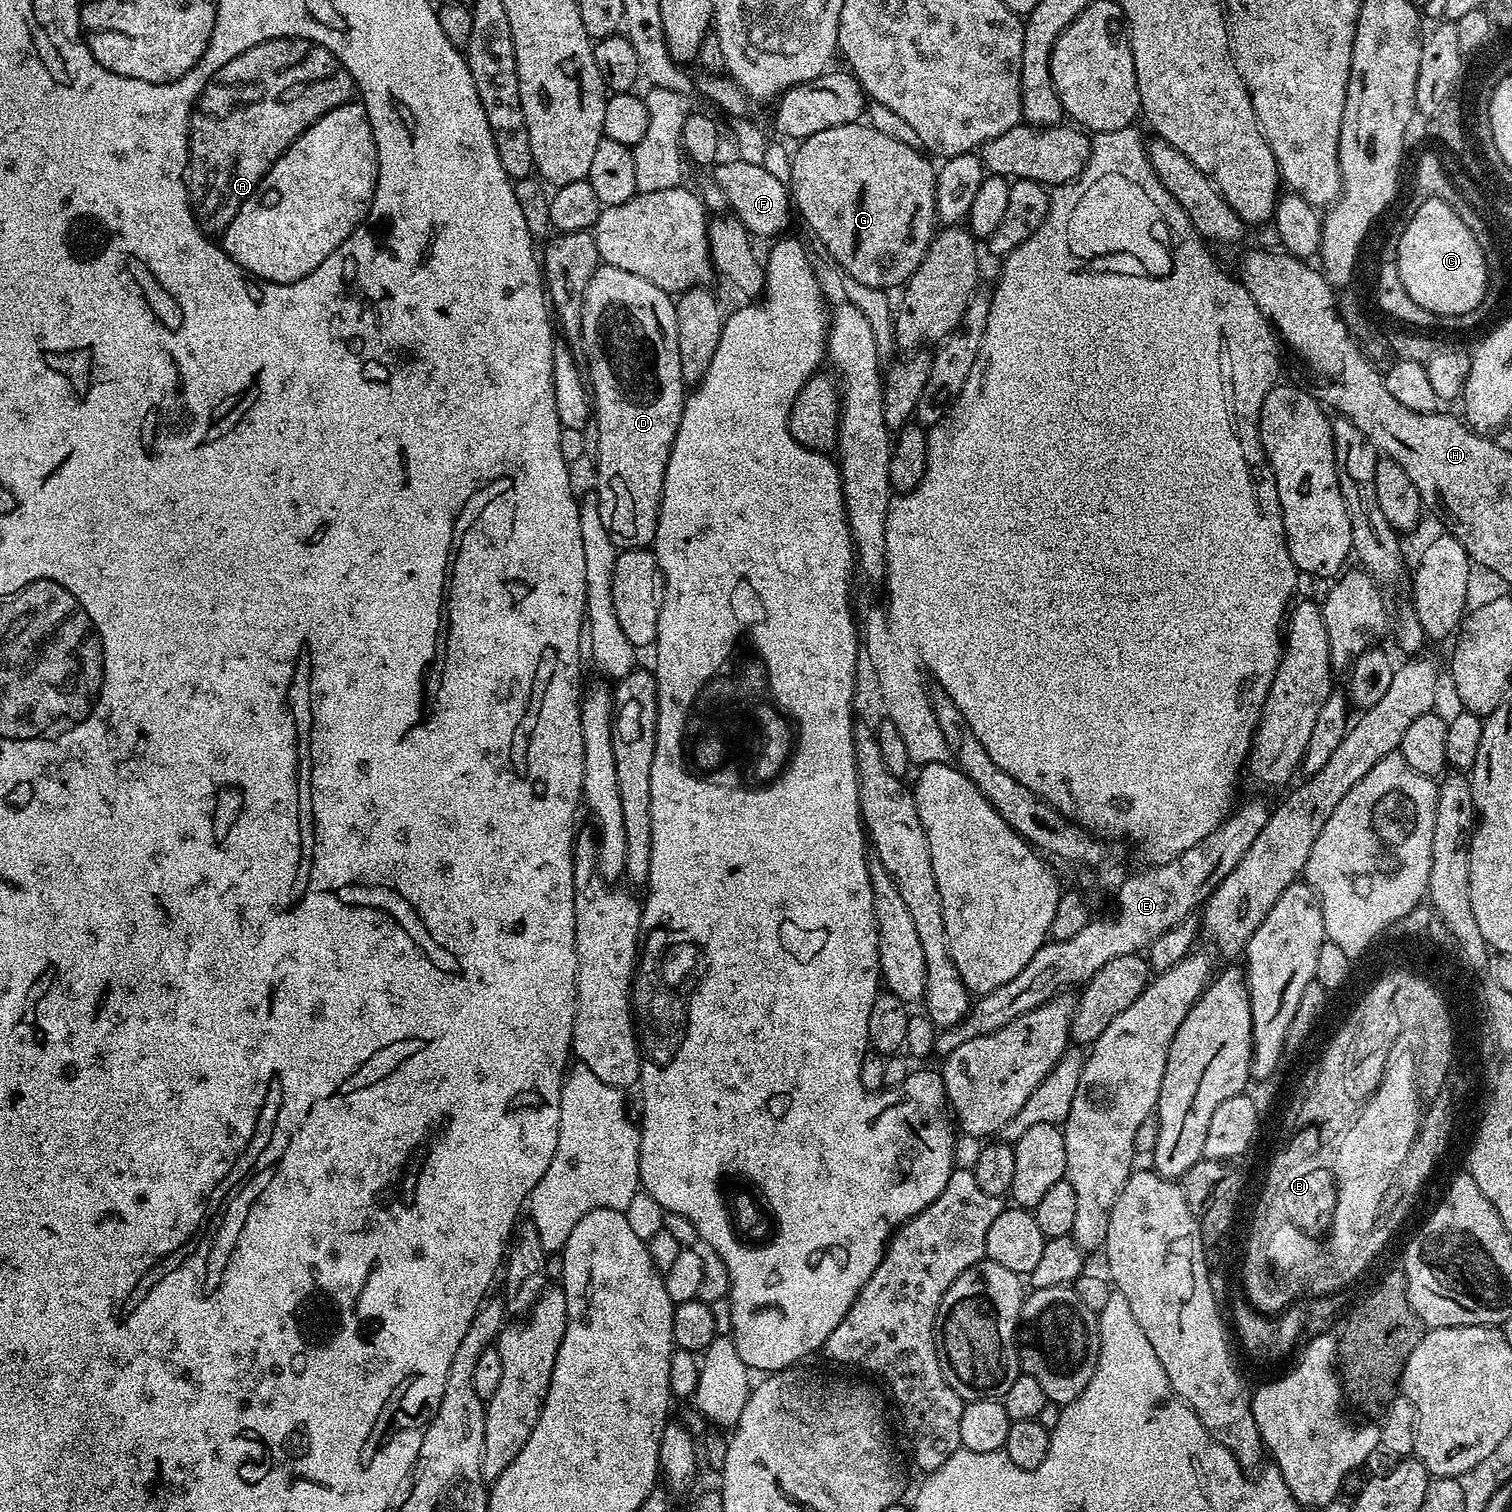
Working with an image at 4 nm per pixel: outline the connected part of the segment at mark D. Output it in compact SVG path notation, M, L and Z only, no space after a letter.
M601 263L600 267L594 270L594 278L590 278L590 283L586 285L586 298L582 302L582 330L579 343L584 344L584 356L588 359L586 376L590 381L590 396L594 401L594 423L598 426L598 454L594 457L594 464L596 464L594 491L602 510L602 522L606 526L606 534L610 534L610 542L614 542L617 549L620 550L648 548L656 539L656 523L660 517L660 500L664 497L664 471L668 456L674 446L674 438L678 434L678 426L686 399L682 362L678 362L678 326L676 325L676 305L673 297L669 293L663 292L658 286L654 286L654 282L646 282L646 278L638 278L638 274L629 274L627 270L618 270L618 266Z

